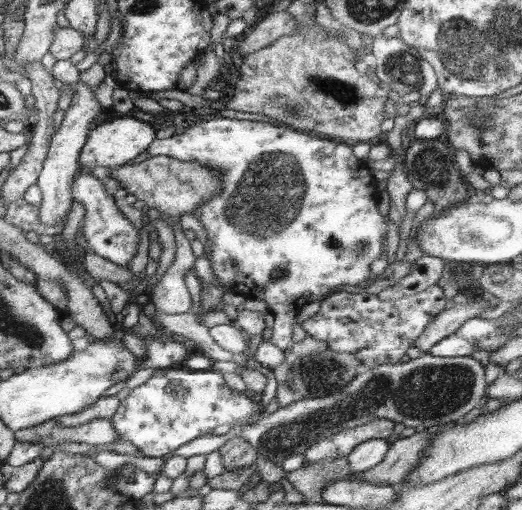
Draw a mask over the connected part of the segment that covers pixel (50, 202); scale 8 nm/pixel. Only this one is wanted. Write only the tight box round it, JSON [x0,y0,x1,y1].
[36,82,105,225]

